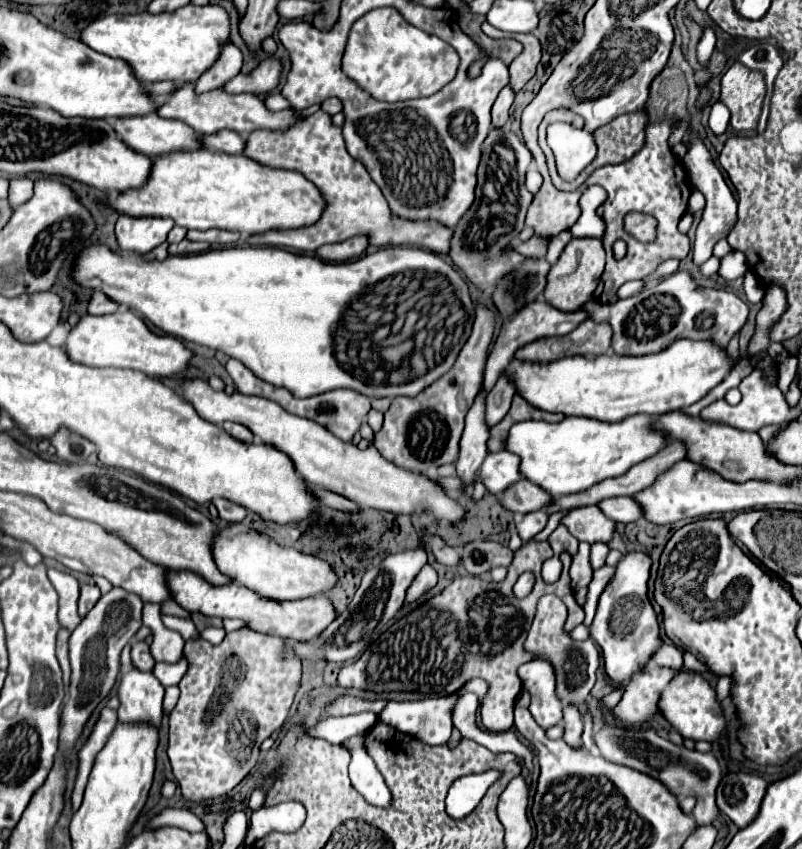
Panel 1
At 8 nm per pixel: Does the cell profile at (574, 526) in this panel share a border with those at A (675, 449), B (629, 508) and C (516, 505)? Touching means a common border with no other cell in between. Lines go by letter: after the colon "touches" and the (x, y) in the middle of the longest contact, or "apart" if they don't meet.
A: touches (583, 506)
B: touches (604, 514)
C: apart

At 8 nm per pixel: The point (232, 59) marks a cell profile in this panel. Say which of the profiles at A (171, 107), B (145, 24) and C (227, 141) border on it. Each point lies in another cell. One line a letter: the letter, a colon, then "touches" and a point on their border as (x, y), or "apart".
A: touches (205, 91)
B: touches (213, 62)
C: apart

